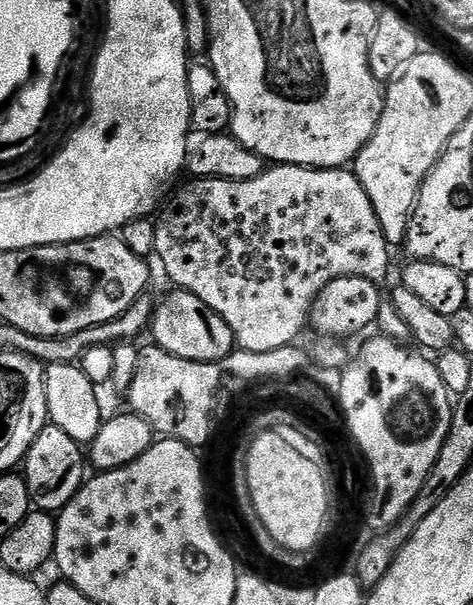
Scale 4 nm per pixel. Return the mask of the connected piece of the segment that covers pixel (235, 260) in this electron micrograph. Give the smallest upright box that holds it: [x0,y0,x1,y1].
[154,164,392,355]

